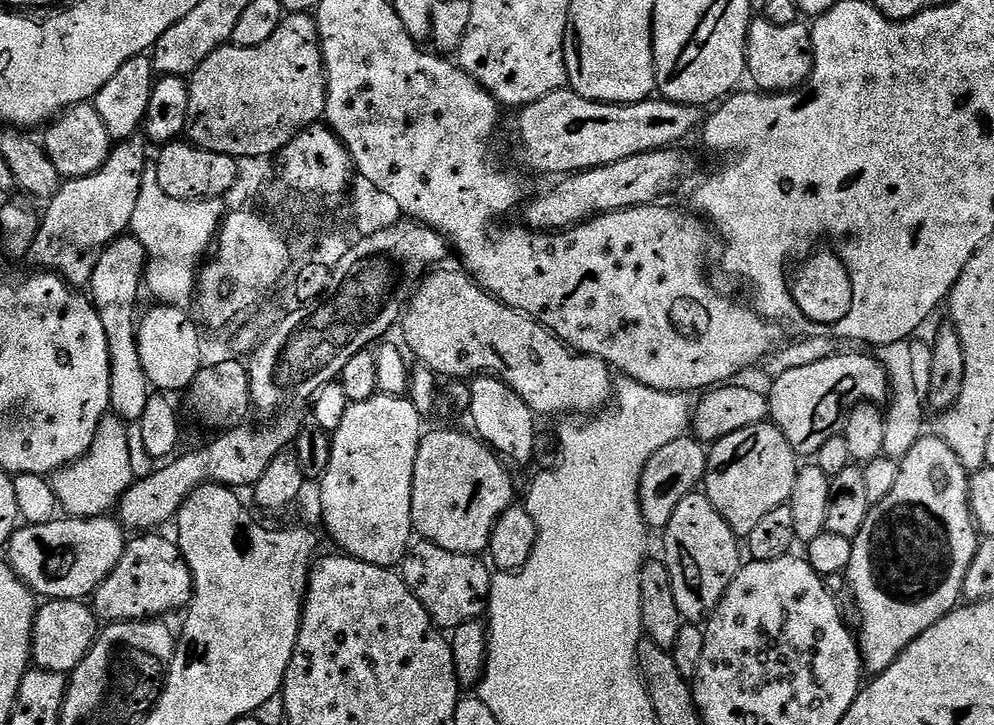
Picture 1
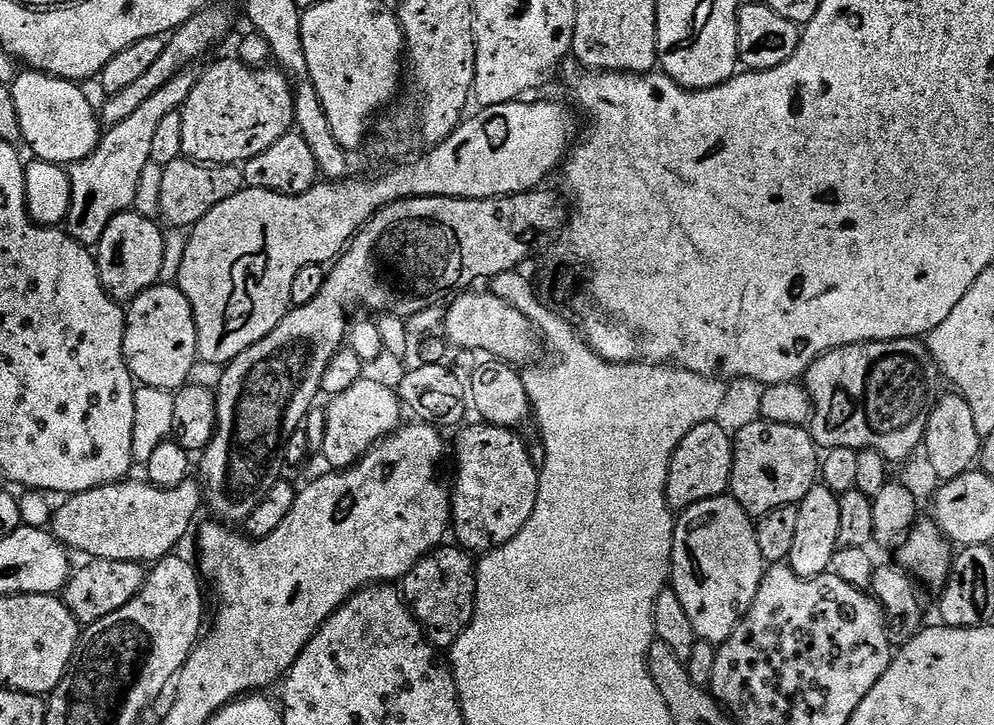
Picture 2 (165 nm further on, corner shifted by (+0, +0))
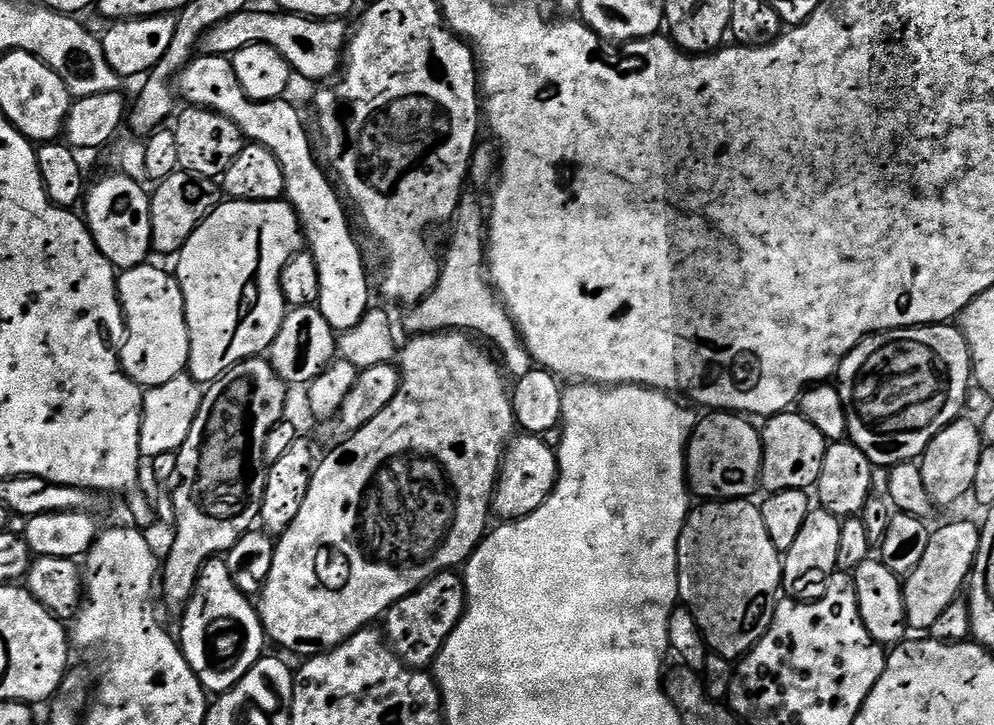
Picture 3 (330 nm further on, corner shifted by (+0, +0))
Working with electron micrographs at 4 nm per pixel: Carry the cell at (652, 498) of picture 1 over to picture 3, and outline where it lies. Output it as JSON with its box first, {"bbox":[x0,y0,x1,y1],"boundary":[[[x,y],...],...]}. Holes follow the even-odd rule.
{"bbox":[686,411,762,502],"boundary":[[[709,411],[696,421],[688,443],[686,471],[688,486],[704,502],[743,500],[761,487],[762,470],[761,429],[751,419],[734,412]]]}

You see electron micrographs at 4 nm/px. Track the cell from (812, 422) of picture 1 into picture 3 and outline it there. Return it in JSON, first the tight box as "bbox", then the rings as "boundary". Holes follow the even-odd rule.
{"bbox":[834,322,974,470],"boundary":[[[952,322],[922,324],[918,328],[891,328],[888,332],[875,332],[873,336],[864,337],[858,346],[854,346],[854,350],[850,350],[850,354],[846,354],[846,358],[836,371],[834,383],[840,390],[842,406],[846,410],[847,439],[854,446],[858,446],[858,450],[862,450],[862,454],[866,454],[866,458],[870,458],[870,462],[877,469],[891,470],[896,464],[911,464],[919,461],[933,438],[943,428],[950,426],[955,420],[961,419],[963,412],[960,411],[963,410],[964,403],[968,400],[968,387],[973,387],[974,384],[970,346],[966,342],[963,332]]]}

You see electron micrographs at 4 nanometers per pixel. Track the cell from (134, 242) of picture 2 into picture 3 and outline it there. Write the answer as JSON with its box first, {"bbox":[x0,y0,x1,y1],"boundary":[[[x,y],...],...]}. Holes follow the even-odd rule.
{"bbox":[82,174,153,270],"boundary":[[[123,174],[115,175],[104,176],[93,188],[91,185],[87,189],[82,200],[82,215],[98,250],[102,250],[113,268],[123,270],[143,264],[153,255],[150,230],[152,197],[141,181],[131,180]]]}

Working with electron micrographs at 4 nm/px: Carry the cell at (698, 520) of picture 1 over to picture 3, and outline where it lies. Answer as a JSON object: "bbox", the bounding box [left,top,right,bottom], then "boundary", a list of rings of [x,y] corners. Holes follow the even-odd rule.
{"bbox":[676,498,784,662],"boundary":[[[745,498],[743,500],[718,500],[701,503],[699,505],[701,508],[693,507],[689,511],[686,522],[682,526],[682,534],[678,538],[678,582],[676,587],[680,590],[680,600],[683,607],[688,608],[690,614],[694,614],[694,622],[698,622],[698,626],[704,635],[704,641],[708,643],[709,649],[715,655],[733,662],[747,656],[748,651],[766,634],[766,630],[774,618],[774,610],[776,609],[778,597],[781,595],[784,583],[784,561],[782,554],[776,549],[774,542],[770,542],[770,534],[766,530],[766,525],[762,522],[760,504],[756,502],[751,504],[752,502],[751,499]]]}

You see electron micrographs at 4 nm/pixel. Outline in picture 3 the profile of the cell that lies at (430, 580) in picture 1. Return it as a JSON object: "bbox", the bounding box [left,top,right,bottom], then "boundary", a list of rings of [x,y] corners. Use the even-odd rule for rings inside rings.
{"bbox":[382,571,468,669],"boundary":[[[455,571],[439,572],[418,590],[389,608],[382,620],[382,631],[396,652],[396,657],[409,668],[427,669],[442,650],[446,638],[452,636],[468,607],[463,575]]]}

